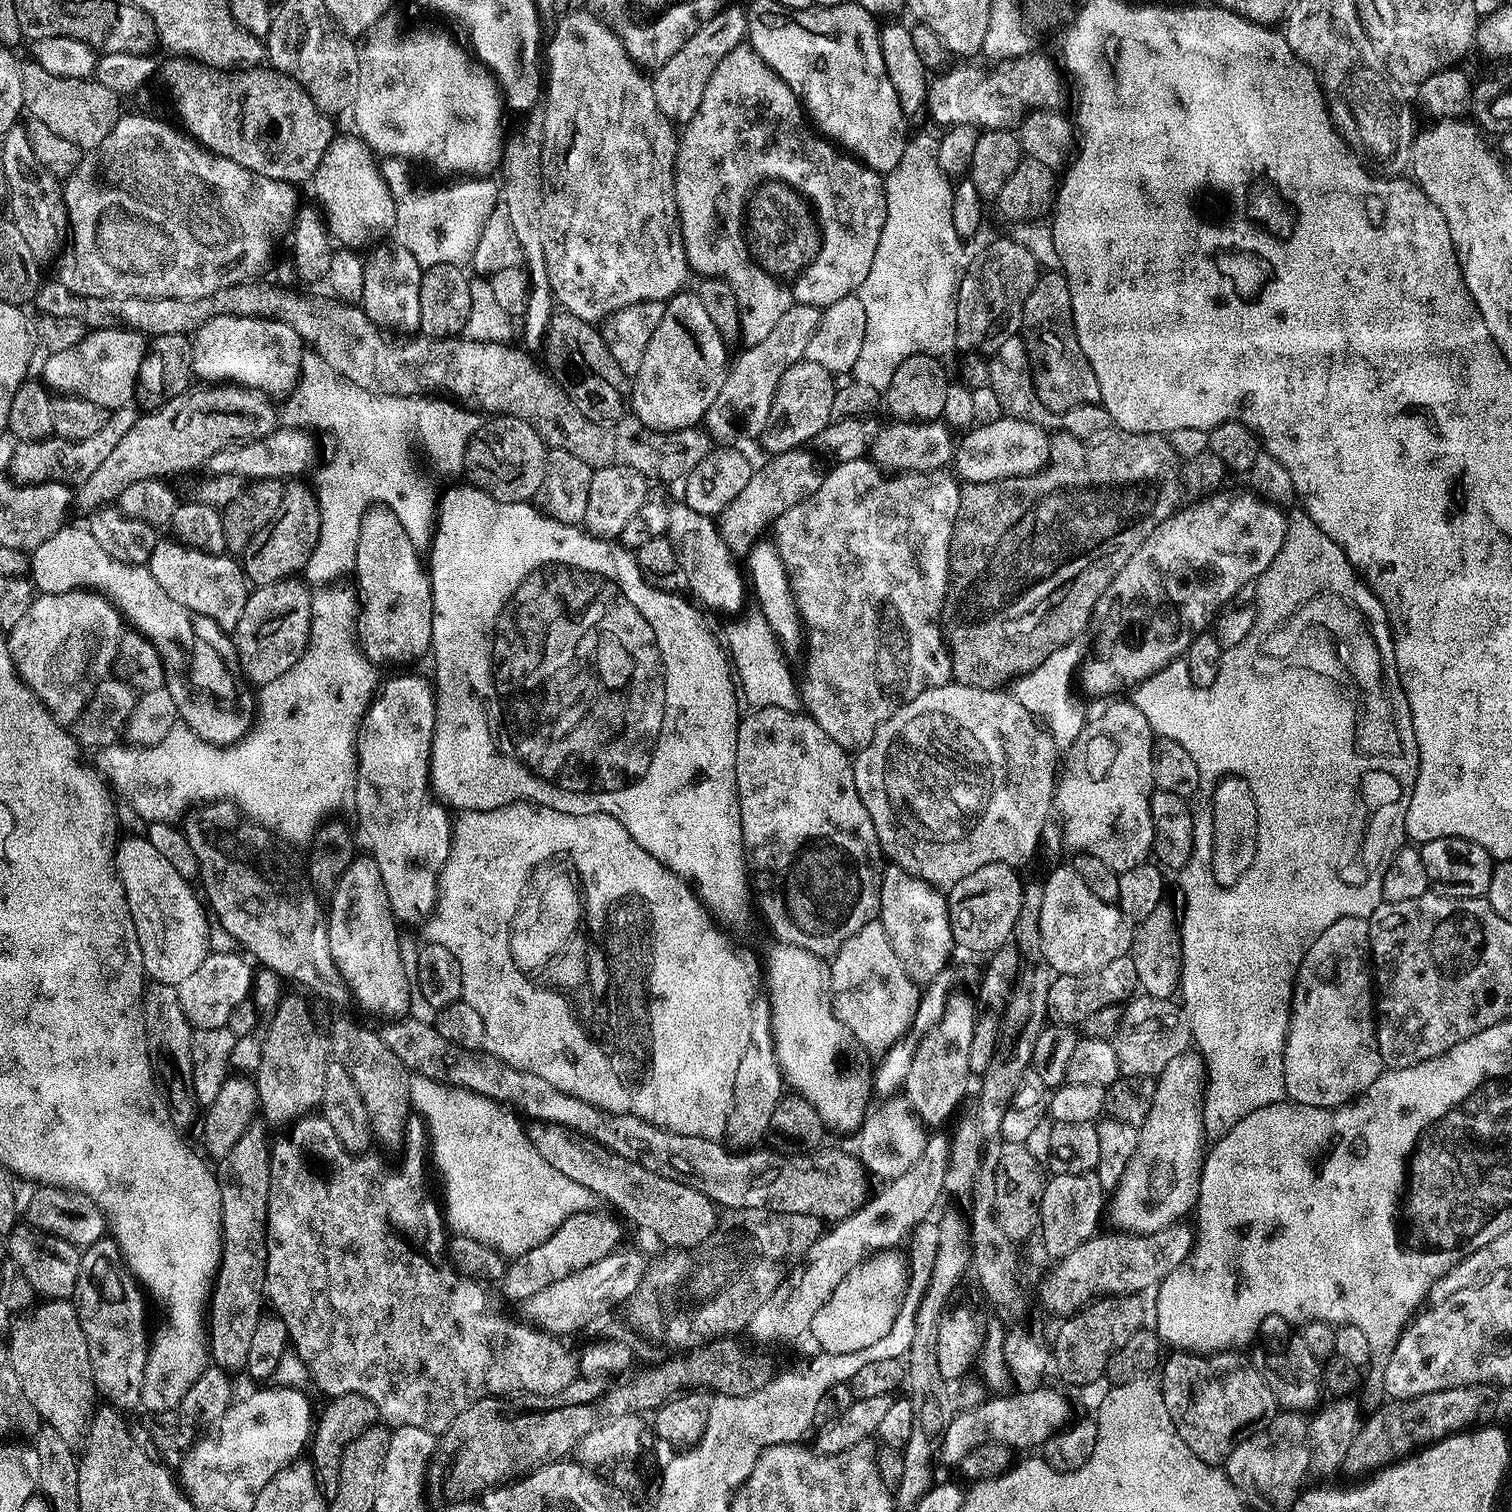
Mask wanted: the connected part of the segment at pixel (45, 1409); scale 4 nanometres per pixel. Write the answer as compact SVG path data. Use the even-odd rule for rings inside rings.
M48 1298L40 1303L44 1304L29 1307L16 1318L21 1320L14 1321L8 1332L6 1343L10 1366L18 1376L22 1394L32 1400L41 1421L47 1427L58 1430L68 1444L76 1446L87 1436L92 1416L98 1407L86 1334L82 1334L76 1306L71 1299Z

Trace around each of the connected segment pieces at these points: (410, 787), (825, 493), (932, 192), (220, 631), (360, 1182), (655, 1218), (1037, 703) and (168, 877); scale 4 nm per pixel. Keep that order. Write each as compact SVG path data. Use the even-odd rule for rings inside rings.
M396 676L379 685L378 691L373 695L369 705L360 717L360 723L356 730L356 770L354 773L354 796L356 792L356 824L354 823L354 836L365 853L372 857L372 861L378 866L382 874L382 886L386 886L386 894L390 898L392 912L396 915L401 925L417 924L423 925L436 910L436 899L440 891L440 872L444 868L446 858L450 854L452 845L453 817L449 809L434 795L430 787L430 765L432 763L432 747L436 731L436 701L438 699L437 689L424 676Z
M868 458L859 460L841 460L836 464L837 468L833 472L829 471L825 475L822 486L818 486L818 490L814 490L814 494L810 494L810 498L806 498L802 502L798 502L794 506L790 506L790 510L786 510L774 522L776 528L776 536L774 535L774 543L778 554L784 563L784 569L788 575L788 581L792 587L792 597L796 599L796 608L800 612L803 631L806 633L806 652L808 648L808 681L805 682L804 688L802 684L803 707L806 709L807 715L818 722L818 726L822 726L822 730L826 730L826 734L830 734L830 738L834 738L834 742L838 742L838 746L842 746L846 750L859 750L865 748L870 742L870 738L874 738L874 734L878 730L878 726L882 726L882 722L886 722L886 718L890 718L902 707L906 702L910 702L914 698L918 698L918 694L922 694L927 688L937 688L943 684L949 683L953 679L952 675L952 653L948 651L948 645L944 639L944 630L942 627L942 617L944 615L944 599L948 597L948 582L950 579L950 546L952 545L952 527L958 518L958 510L960 509L960 489L957 477L951 471L941 470L934 472L904 472L903 474L886 474L885 469L879 464Z
M920 132L909 139L906 150L902 150L902 162L892 172L887 173L884 180L884 193L886 194L886 220L882 226L882 238L878 238L878 250L874 250L874 263L870 266L870 274L866 274L866 282L862 282L859 290L859 298L863 308L866 310L866 338L862 342L862 350L858 353L858 362L854 362L851 375L858 382L866 382L866 386L874 386L882 394L887 393L890 386L890 378L894 378L894 370L906 358L917 356L918 353L924 352L927 356L944 358L947 352L955 353L956 347L956 291L960 285L960 278L965 268L968 267L970 252L964 249L965 241L954 230L954 214L952 213L952 190L953 185L936 165L936 146L938 140L934 135L928 132Z
M65 526L57 530L54 534L50 534L50 538L46 538L46 542L42 542L30 552L30 579L41 593L45 592L67 592L72 580L72 568L76 568L76 584L75 587L80 590L103 590L119 607L122 609L123 615L131 624L135 631L141 632L142 635L148 637L155 644L160 657L164 662L164 687L168 688L170 695L174 698L174 704L177 707L177 714L183 724L189 728L193 734L205 743L215 746L232 746L237 742L243 741L249 735L250 729L254 724L254 692L251 687L240 688L241 670L240 659L236 653L236 645L233 637L229 635L225 629L218 626L218 622L214 622L210 618L206 618L197 612L186 610L186 606L178 606L178 602L174 602L174 598L170 598L170 594L166 594L166 590L162 590L162 586L158 586L158 582L154 582L154 574L150 574L150 570L142 564L123 564L117 560L113 560L110 554L106 554L106 550L102 550L102 546L98 546L94 534L88 532L87 527L72 528L73 526Z
M304 1114L304 1115L302 1115L302 1116L300 1116L300 1117L299 1117L299 1118L297 1118L297 1119L295 1119L295 1120L293 1120L293 1121L291 1121L291 1124L290 1124L290 1127L289 1127L289 1128L292 1128L292 1129L290 1129L290 1130L289 1130L289 1132L288 1132L288 1133L286 1133L286 1134L285 1134L285 1136L280 1136L280 1137L278 1137L278 1138L277 1138L277 1140L276 1140L276 1137L275 1137L275 1139L273 1139L273 1140L272 1140L272 1141L271 1141L271 1144L270 1144L270 1151L269 1151L269 1154L268 1154L268 1157L269 1157L269 1158L270 1158L270 1188L269 1188L269 1190L268 1190L268 1229L267 1229L267 1230L266 1230L266 1246L267 1246L267 1247L268 1247L268 1253L267 1253L267 1254L266 1254L266 1278L265 1278L265 1279L264 1279L264 1290L265 1290L265 1293L266 1293L266 1300L267 1300L267 1303L268 1303L268 1304L269 1304L269 1305L270 1305L270 1308L271 1308L271 1304L272 1304L272 1308L271 1308L271 1311L272 1311L272 1312L273 1312L273 1313L275 1313L275 1315L276 1315L276 1316L278 1316L278 1317L279 1317L279 1320L281 1320L281 1321L282 1321L282 1323L283 1323L283 1324L284 1324L284 1325L285 1325L285 1326L286 1326L286 1330L287 1330L287 1331L288 1331L288 1339L289 1339L289 1341L290 1341L290 1348L291 1348L291 1351L292 1351L292 1352L293 1352L293 1353L294 1353L294 1356L295 1356L295 1357L296 1357L296 1358L298 1358L298 1359L300 1359L300 1360L301 1360L301 1361L302 1361L302 1363L304 1363L304 1366L305 1366L305 1369L306 1369L306 1370L307 1370L307 1371L308 1371L308 1380L309 1380L309 1381L311 1381L311 1383L312 1383L312 1384L313 1384L313 1382L314 1382L314 1383L316 1383L316 1384L317 1384L317 1386L318 1386L318 1387L320 1387L320 1388L321 1388L321 1390L322 1390L322 1391L324 1391L324 1392L325 1392L325 1394L326 1394L326 1395L325 1395L325 1397L328 1397L328 1398L331 1398L331 1397L333 1397L333 1396L341 1396L341 1395L342 1395L342 1394L362 1394L362 1398L370 1398L370 1402L374 1402L374 1406L375 1406L375 1407L376 1407L376 1415L377 1415L377 1417L379 1417L379 1419L380 1419L380 1420L381 1420L381 1421L383 1421L383 1423L384 1423L384 1424L385 1424L385 1425L388 1425L388 1426L391 1426L391 1427L392 1427L392 1428L401 1428L401 1427L402 1427L402 1426L418 1426L418 1430L426 1430L426 1431L427 1431L427 1432L431 1432L431 1433L433 1433L433 1434L443 1434L443 1432L444 1432L444 1431L445 1431L445 1430L446 1430L446 1429L447 1429L447 1428L448 1428L448 1427L449 1427L449 1426L450 1426L450 1422L454 1422L454 1418L458 1418L458 1414L462 1414L462 1410L466 1410L466 1409L467 1409L467 1408L468 1408L468 1407L470 1407L470 1406L471 1406L471 1404L473 1404L473 1403L474 1403L474 1402L478 1402L478 1401L479 1401L479 1400L481 1400L481 1398L482 1398L482 1397L483 1397L483 1396L498 1396L498 1397L501 1397L501 1398L504 1398L504 1397L507 1397L507 1396L508 1396L508 1395L509 1395L509 1393L512 1393L512 1394L531 1394L531 1395L534 1395L534 1396L550 1396L550 1395L552 1395L552 1394L558 1394L558 1392L559 1392L559 1391L562 1391L562 1390L563 1390L563 1388L564 1388L564 1387L566 1387L566 1386L569 1386L569 1385L570 1385L570 1383L572 1383L572 1382L574 1382L574 1380L575 1380L575 1379L576 1379L576 1377L578 1377L578 1360L577 1360L577 1357L576 1357L576 1356L575 1356L575 1355L573 1355L573 1354L572 1354L572 1356L571 1356L571 1354L570 1354L570 1353L568 1353L568 1352L567 1352L567 1350L566 1350L566 1349L564 1349L564 1348L560 1348L560 1344L561 1344L561 1341L560 1341L560 1340L559 1340L559 1339L557 1339L557 1337L556 1337L556 1336L555 1336L555 1335L553 1335L553 1333L550 1333L550 1332L545 1332L545 1331L544 1331L544 1329L543 1329L543 1328L541 1328L541 1327L539 1327L539 1326L533 1326L533 1325L532 1325L532 1324L531 1324L531 1323L528 1323L528 1322L527 1322L527 1324L523 1324L523 1322L522 1322L522 1321L520 1321L520 1320L515 1320L515 1318L514 1318L514 1317L512 1317L512 1316L507 1316L507 1314L506 1314L506 1313L504 1313L504 1312L503 1312L503 1310L502 1310L502 1309L500 1309L500 1308L499 1308L499 1306L498 1306L498 1305L496 1305L496 1300L495 1300L495 1298L494 1298L494 1297L492 1297L492 1296L491 1296L491 1294L490 1294L490 1293L488 1293L488 1292L487 1292L487 1290L486 1290L486 1289L484 1289L484 1288L487 1288L487 1287L485 1287L485 1285L484 1285L484 1284L483 1284L483 1283L481 1283L481 1281L478 1281L478 1280L474 1280L474 1279L471 1279L471 1278L458 1278L458 1273L457 1273L457 1271L456 1271L456 1269L455 1269L455 1267L454 1267L454 1265L453 1265L453 1263L452 1263L452 1261L451 1261L451 1259L449 1259L449 1257L448 1257L448 1256L447 1256L447 1255L446 1255L446 1235L445 1235L445 1236L444 1236L444 1232L445 1232L445 1228L446 1228L446 1220L445 1220L445 1217L444 1217L444 1216L443 1216L443 1215L441 1215L441 1212L442 1212L442 1208L441 1208L441 1205L440 1205L440 1208L439 1208L439 1206L438 1206L438 1205L436 1205L436 1204L435 1204L435 1202L434 1202L434 1201L432 1201L432 1200L424 1200L424 1199L426 1199L426 1198L427 1198L427 1196L428 1196L428 1192L427 1192L427 1188L428 1188L428 1184L427 1184L427 1182L426 1182L426 1181L424 1181L424 1152L425 1152L425 1156L426 1156L426 1125L425 1125L425 1123L424 1123L424 1121L423 1121L423 1119L421 1119L421 1117L420 1117L420 1116L419 1116L419 1115L416 1115L416 1114L412 1114L412 1115L409 1115L409 1116L408 1116L408 1117L407 1117L407 1120L406 1120L406 1133L407 1133L407 1132L408 1132L408 1141L406 1141L406 1142L405 1142L405 1144L404 1144L404 1161L402 1161L402 1162L401 1162L401 1164L400 1164L400 1165L398 1165L398 1166L397 1166L397 1168L395 1168L395 1166L394 1166L394 1165L392 1165L392 1164L387 1164L387 1162L386 1162L386 1161L384 1161L384 1160L383 1160L383 1158L382 1158L382 1157L380 1157L380 1156L364 1156L364 1155L368 1155L368 1154L357 1154L357 1153L355 1153L355 1152L350 1152L350 1151L349 1151L349 1150L348 1150L348 1148L347 1148L347 1147L346 1147L346 1146L342 1146L342 1142L340 1142L340 1141L339 1141L339 1140L338 1140L338 1138L337 1138L337 1137L336 1137L336 1135L335 1135L335 1134L334 1134L334 1126L330 1126L330 1122L328 1122L328 1121L327 1121L327 1120L326 1120L326 1118L325 1118L325 1117L324 1117L324 1115L323 1115L323 1114ZM424 1216L436 1216L436 1217L434 1217L434 1218L433 1218L433 1220L432 1220L432 1228L433 1228L433 1232L432 1232L432 1260L431 1260L431 1258L430 1258L430 1257L428 1257L428 1248L427 1248L427 1246L426 1246L426 1245L424 1245L424 1239L426 1239L426 1238L427 1238L427 1236L428 1236L428 1224L427 1224L427 1222L426 1222L426 1221L424 1221Z
M532 1122L527 1125L526 1131L534 1150L538 1150L543 1160L558 1170L558 1174L566 1174L570 1182L586 1186L593 1197L601 1196L606 1203L613 1204L608 1206L615 1209L625 1221L628 1219L630 1223L645 1228L650 1235L669 1244L669 1249L695 1248L715 1232L718 1208L710 1198L706 1198L706 1194L682 1182L662 1178L662 1174L654 1174L638 1162L630 1162L609 1148L604 1148L599 1140L591 1140L566 1126Z
M1077 637L1059 650L1054 650L1042 665L1028 671L1026 675L1017 677L1010 686L1010 694L1026 710L1040 719L1049 732L1058 750L1066 750L1075 742L1088 721L1086 704L1074 691L1074 674L1085 661L1085 637Z
M128 834L123 838L124 841L121 839L115 845L114 863L134 922L140 947L139 963L144 965L149 981L178 986L189 974L194 974L210 954L209 913L193 885L180 877L173 866L154 850L147 835Z

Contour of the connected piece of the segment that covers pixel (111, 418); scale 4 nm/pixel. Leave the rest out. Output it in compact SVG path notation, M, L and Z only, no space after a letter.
M135 407L113 408L108 412L106 426L100 427L90 438L62 440L53 434L47 440L21 440L10 458L8 472L11 479L20 484L50 484L59 482L69 486L79 486L118 446L118 442L134 426L138 412Z

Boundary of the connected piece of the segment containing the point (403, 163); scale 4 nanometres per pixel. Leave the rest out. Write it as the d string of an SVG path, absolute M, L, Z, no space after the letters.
M388 158L379 165L396 203L395 243L410 250L421 269L439 264L463 265L478 244L486 218L490 218L492 211L501 203L500 184L488 180L492 178L464 178L461 184L423 188L412 181L412 172L408 168L411 168L409 161L403 158Z

